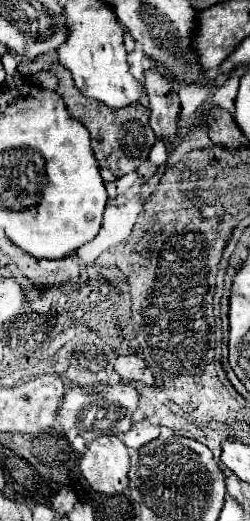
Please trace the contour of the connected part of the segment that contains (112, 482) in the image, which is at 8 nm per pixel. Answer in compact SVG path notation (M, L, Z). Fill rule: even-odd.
M101 436L85 444L81 474L89 486L101 494L113 496L127 488L129 452L117 436Z

